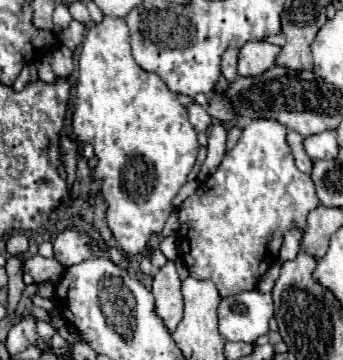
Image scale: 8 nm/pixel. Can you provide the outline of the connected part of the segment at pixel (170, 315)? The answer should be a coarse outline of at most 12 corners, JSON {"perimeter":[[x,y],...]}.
{"perimeter":[[168,261],[152,283],[154,309],[168,331],[182,315],[180,279]]}

